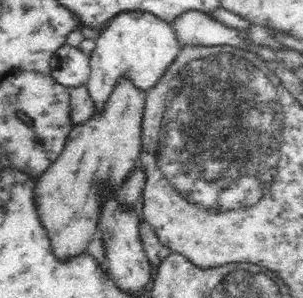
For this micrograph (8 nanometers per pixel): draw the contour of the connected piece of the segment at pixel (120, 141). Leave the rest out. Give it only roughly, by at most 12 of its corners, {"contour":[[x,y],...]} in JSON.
{"contour":[[120,77],[38,177],[58,258],[86,252],[138,166],[146,96]]}

